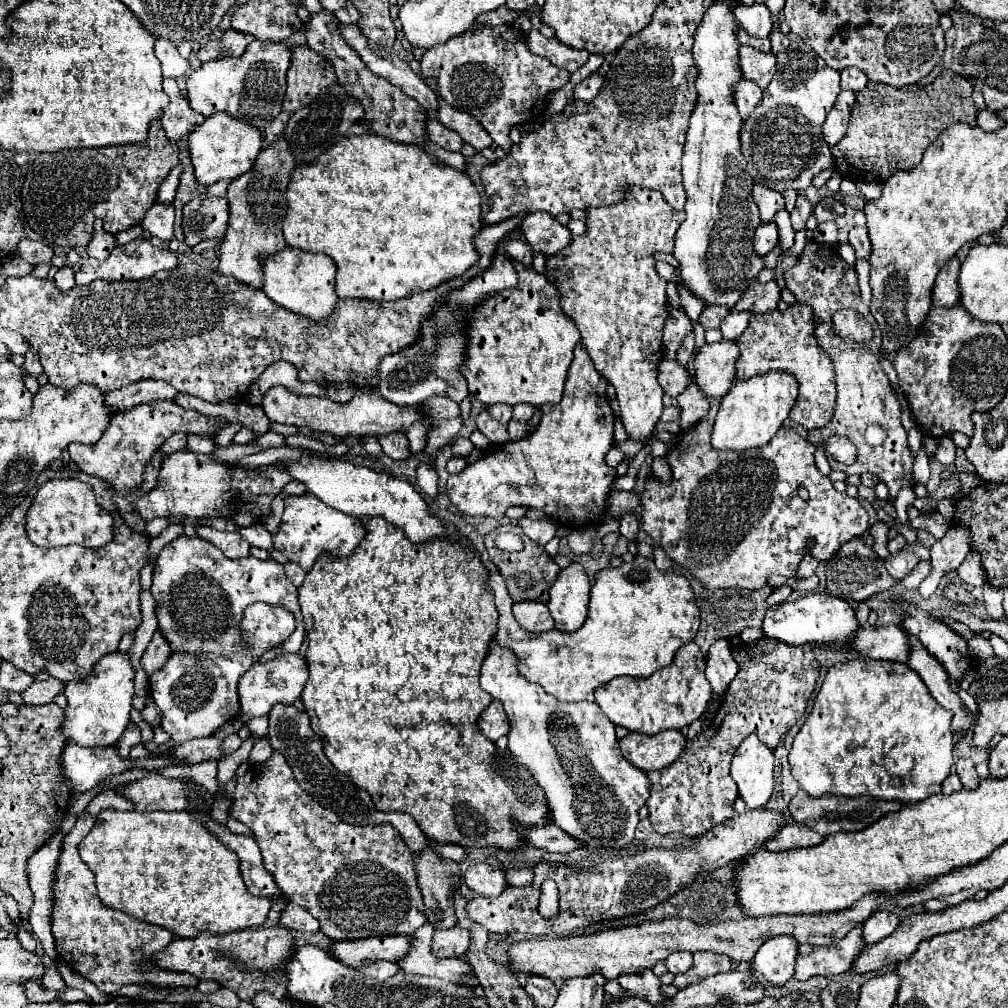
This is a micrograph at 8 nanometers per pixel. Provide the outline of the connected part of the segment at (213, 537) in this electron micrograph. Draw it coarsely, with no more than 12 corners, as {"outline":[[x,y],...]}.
{"outline":[[197,527],[197,535],[229,559],[249,557],[251,545],[239,533]]}

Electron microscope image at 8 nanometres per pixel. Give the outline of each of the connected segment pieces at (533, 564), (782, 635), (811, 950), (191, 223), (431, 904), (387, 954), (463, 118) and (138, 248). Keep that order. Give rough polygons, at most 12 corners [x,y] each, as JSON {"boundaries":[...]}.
{"boundaries":[[[485,535],[489,559],[513,601],[549,601],[559,565],[523,535],[505,553]],[[807,593],[767,609],[763,633],[835,651],[859,629],[853,607]],[[861,927],[829,947],[799,945],[793,977],[847,973],[863,947]],[[193,197],[183,207],[187,245],[227,229],[227,199]],[[429,847],[415,857],[427,921],[455,927],[459,863]],[[409,937],[333,941],[329,955],[347,967],[397,961]],[[435,79],[425,83],[437,93],[439,121],[481,151],[491,147],[489,133],[471,115],[441,99]],[[147,239],[113,247],[105,261],[89,257],[77,285],[139,281],[177,265],[175,253]]]}

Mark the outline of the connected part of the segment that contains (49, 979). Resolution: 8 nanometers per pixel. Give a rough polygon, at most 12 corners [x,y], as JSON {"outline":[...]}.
{"outline":[[46,965],[42,985],[51,991],[66,987],[54,965]]}

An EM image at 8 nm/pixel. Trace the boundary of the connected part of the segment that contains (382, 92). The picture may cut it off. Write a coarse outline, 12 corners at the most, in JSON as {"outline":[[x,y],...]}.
{"outline":[[331,11],[311,15],[307,45],[357,95],[373,133],[423,143],[415,99],[373,75],[337,35]]}

